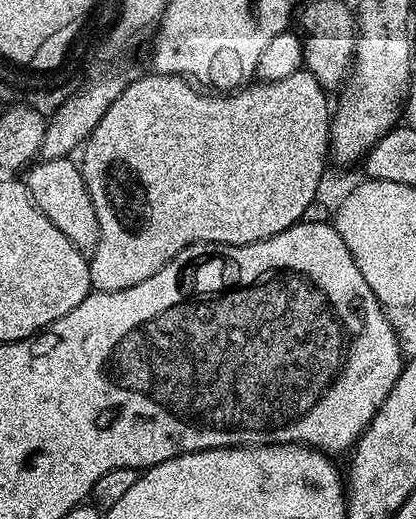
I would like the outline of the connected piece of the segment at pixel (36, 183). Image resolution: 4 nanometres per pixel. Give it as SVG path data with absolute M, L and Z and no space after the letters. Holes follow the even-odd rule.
M71 157L61 159L36 160L26 170L25 184L27 190L33 195L35 205L45 216L85 255L95 252L99 242L99 224L97 211L93 207L93 199L85 187L83 170L78 164L74 165ZM27 176L27 177L26 177Z

